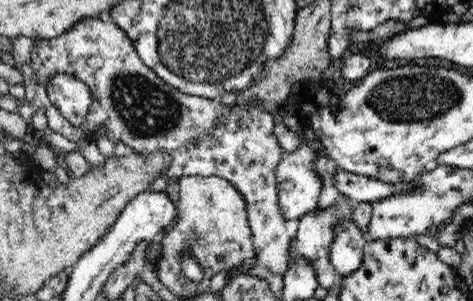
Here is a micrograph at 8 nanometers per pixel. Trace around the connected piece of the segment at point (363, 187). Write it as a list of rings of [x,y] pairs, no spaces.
[[[338,168],[338,171],[333,177],[336,189],[342,196],[356,202],[372,204],[392,195],[412,192],[412,190],[416,190],[416,184],[418,184],[414,181],[397,184],[384,183],[380,179],[346,172],[340,168]]]

